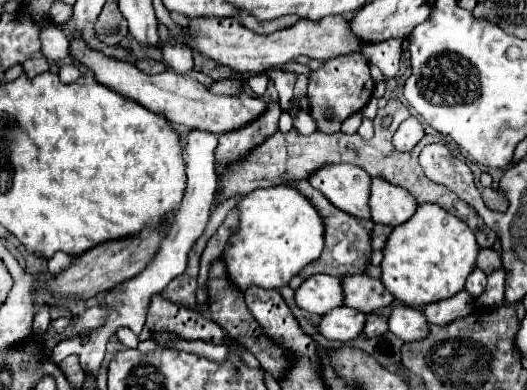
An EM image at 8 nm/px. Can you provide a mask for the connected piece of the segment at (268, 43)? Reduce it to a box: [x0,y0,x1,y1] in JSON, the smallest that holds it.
[184,16,364,74]

